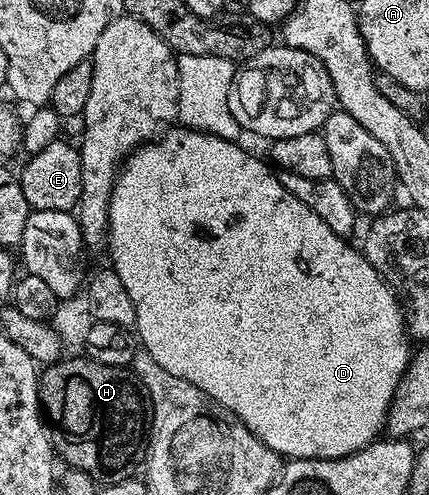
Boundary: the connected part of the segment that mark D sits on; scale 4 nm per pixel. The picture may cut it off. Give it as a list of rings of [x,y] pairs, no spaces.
[[[172,127],[162,137],[148,144],[140,145],[134,153],[130,154],[126,158],[125,164],[120,168],[119,176],[115,178],[115,186],[109,199],[109,219],[107,220],[107,240],[105,245],[106,248],[111,248],[110,268],[114,269],[115,274],[120,277],[122,285],[125,286],[125,291],[129,291],[129,299],[133,299],[135,304],[135,323],[133,329],[134,332],[139,332],[139,341],[143,344],[140,345],[142,352],[149,354],[161,367],[165,367],[165,371],[169,371],[169,375],[177,375],[177,379],[185,379],[189,383],[193,383],[193,387],[208,393],[218,405],[223,405],[230,413],[234,413],[246,425],[250,433],[257,435],[257,439],[261,439],[274,453],[279,454],[280,458],[298,459],[309,457],[328,461],[334,457],[348,457],[350,453],[356,453],[357,450],[370,445],[372,441],[376,440],[384,432],[391,401],[395,397],[397,387],[401,383],[403,372],[407,370],[407,363],[411,359],[412,350],[410,348],[407,349],[409,330],[403,315],[403,306],[398,296],[387,286],[387,282],[384,281],[380,273],[373,267],[373,263],[369,263],[369,259],[363,256],[356,246],[354,249],[350,245],[352,243],[350,240],[338,237],[333,231],[329,231],[329,223],[325,223],[325,219],[321,219],[321,215],[317,215],[312,209],[305,207],[305,203],[301,203],[301,199],[297,199],[297,195],[290,193],[279,182],[279,173],[266,160],[263,162],[261,158],[254,157],[251,153],[246,153],[242,149],[243,147],[242,144],[226,141],[212,133],[201,133],[198,129]]]

